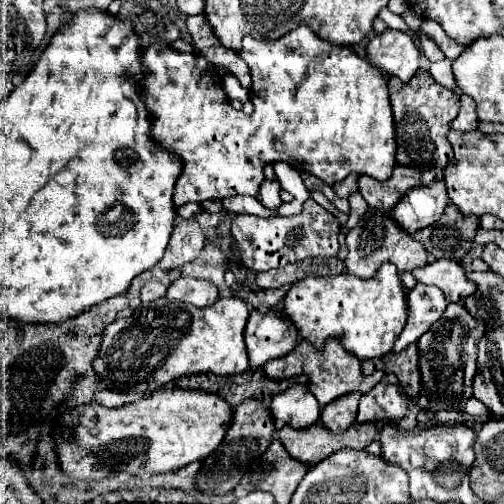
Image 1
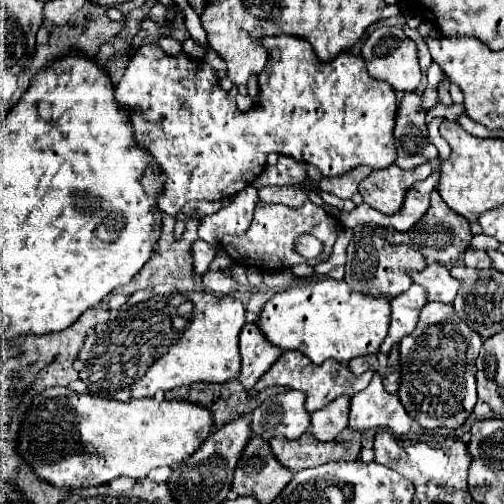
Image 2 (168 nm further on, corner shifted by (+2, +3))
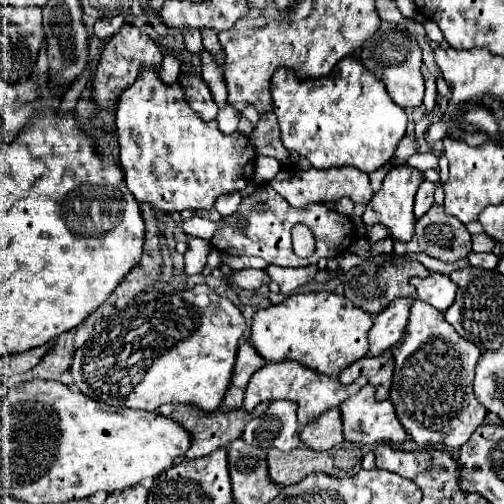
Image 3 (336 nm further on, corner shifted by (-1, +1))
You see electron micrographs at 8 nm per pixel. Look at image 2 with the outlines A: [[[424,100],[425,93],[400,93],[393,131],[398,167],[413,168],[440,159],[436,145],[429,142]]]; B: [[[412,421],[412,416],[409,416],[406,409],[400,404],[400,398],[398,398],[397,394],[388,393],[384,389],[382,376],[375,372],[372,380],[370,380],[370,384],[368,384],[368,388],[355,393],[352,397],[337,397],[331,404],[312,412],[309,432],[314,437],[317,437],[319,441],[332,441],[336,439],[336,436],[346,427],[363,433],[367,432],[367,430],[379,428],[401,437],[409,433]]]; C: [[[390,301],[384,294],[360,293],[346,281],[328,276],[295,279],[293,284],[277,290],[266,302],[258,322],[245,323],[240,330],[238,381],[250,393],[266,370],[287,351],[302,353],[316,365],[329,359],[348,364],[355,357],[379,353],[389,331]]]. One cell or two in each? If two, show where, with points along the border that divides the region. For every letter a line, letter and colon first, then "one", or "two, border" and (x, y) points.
A: one
B: two, border (351, 397), (348, 413), (349, 426)
C: two, border (258, 321), (260, 331), (283, 351)

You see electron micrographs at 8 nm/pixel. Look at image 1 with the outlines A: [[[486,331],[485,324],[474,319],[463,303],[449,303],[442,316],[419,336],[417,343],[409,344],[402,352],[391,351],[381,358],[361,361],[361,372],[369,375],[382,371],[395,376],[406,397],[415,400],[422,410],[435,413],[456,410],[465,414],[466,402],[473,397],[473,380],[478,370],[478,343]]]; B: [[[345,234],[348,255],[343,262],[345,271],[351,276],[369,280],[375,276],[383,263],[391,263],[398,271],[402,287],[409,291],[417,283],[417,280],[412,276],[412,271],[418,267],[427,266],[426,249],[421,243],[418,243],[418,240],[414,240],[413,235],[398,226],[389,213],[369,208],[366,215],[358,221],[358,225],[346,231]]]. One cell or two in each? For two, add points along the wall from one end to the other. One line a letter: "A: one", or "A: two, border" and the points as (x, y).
A: two, border (417, 343), (417, 367), (420, 386), (415, 399)
B: one

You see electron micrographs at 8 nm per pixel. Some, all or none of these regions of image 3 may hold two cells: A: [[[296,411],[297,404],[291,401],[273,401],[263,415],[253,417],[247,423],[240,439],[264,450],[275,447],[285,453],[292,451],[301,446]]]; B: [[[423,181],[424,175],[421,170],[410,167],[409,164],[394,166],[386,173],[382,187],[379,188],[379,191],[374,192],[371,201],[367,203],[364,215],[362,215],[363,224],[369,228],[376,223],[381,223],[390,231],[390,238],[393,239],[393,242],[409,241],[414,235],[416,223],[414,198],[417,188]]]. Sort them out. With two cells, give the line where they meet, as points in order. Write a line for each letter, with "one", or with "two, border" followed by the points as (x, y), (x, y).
A: one
B: one

